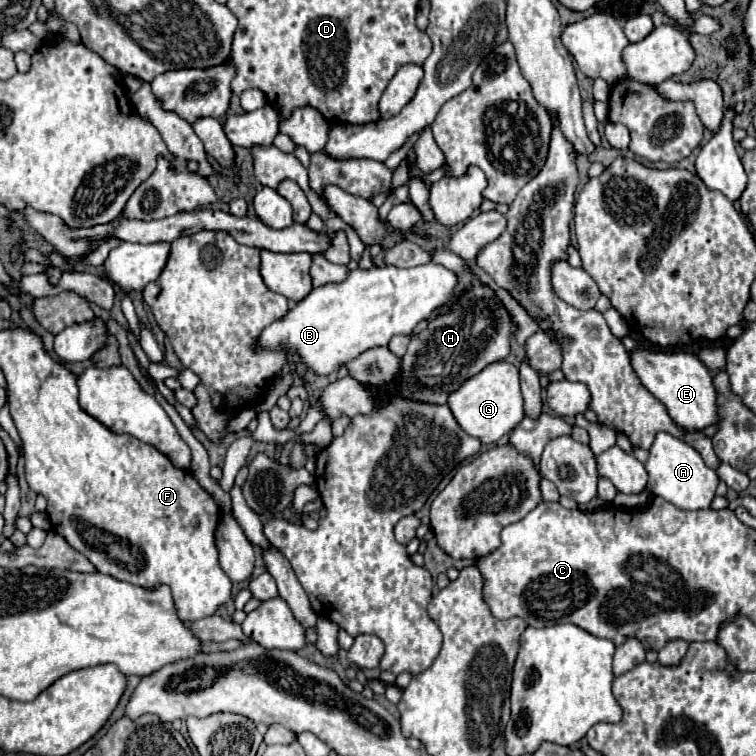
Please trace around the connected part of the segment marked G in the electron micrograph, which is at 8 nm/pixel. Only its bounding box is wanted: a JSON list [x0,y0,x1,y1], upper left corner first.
[448,362,524,444]

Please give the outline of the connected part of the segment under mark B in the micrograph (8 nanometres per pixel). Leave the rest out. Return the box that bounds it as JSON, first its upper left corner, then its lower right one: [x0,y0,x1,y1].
[254,262,456,376]

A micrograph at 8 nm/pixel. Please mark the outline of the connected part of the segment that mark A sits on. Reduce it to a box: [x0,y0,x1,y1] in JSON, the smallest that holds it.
[644,432,720,510]

